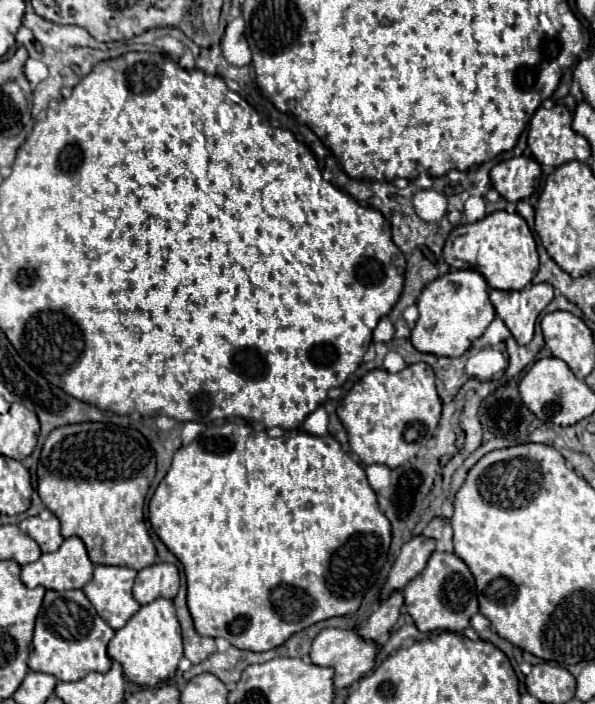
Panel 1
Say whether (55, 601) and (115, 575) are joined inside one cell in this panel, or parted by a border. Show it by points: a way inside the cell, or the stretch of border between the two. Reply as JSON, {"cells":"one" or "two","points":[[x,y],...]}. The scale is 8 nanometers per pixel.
{"cells":"two","points":[[82,589],[82,592],[90,600],[100,618],[103,618],[110,625],[110,628],[113,628],[115,631]]}

